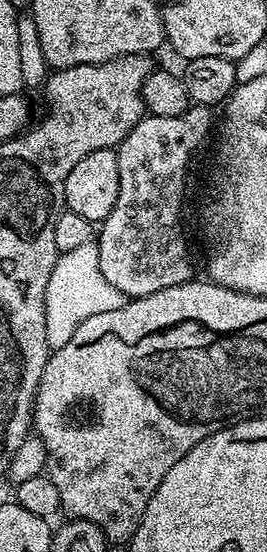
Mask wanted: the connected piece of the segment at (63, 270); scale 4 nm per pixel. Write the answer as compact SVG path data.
M96 248L88 251L89 258L85 256L61 256L58 257L55 268L51 272L51 280L47 280L47 292L45 293L45 323L47 324L47 344L50 351L63 348L71 336L75 336L75 328L87 320L87 316L99 316L99 312L115 312L115 308L123 308L126 304L126 296L119 292L119 288L114 288L112 284L107 284L107 279L103 277L103 272L99 268L99 252Z

